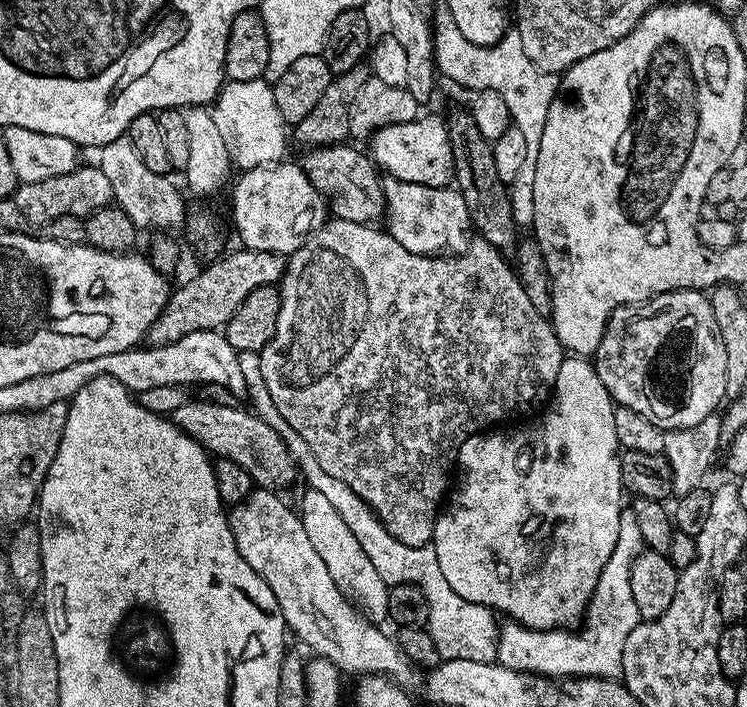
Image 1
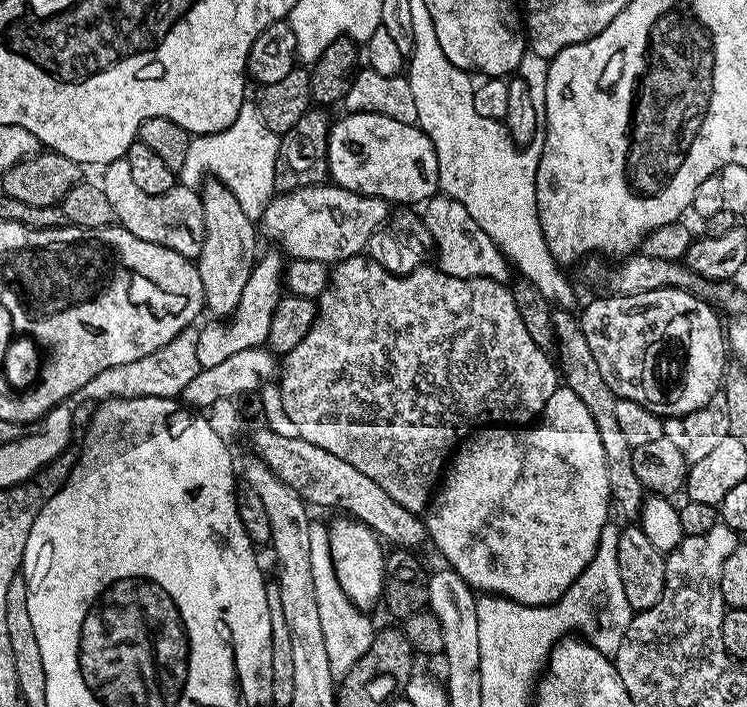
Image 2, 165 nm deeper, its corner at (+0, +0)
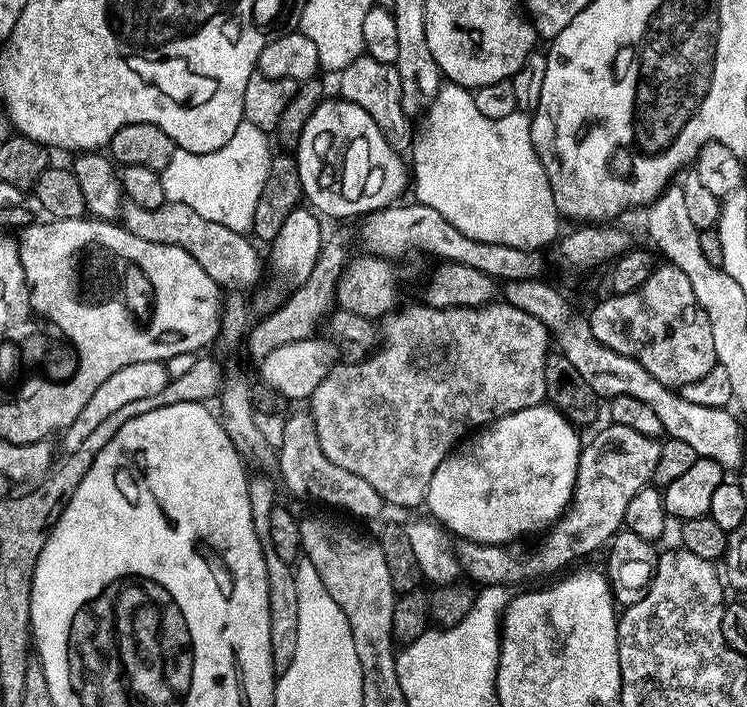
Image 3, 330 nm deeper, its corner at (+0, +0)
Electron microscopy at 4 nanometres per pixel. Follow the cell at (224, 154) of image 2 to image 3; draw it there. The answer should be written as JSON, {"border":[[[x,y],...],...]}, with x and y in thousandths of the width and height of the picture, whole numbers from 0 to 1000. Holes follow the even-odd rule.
{"border":[[[327,171],[311,197],[290,214],[264,216],[237,209],[214,248],[224,284],[254,291],[270,303],[270,308],[303,320],[315,330],[333,330],[363,232],[364,212],[356,192],[352,182]]]}

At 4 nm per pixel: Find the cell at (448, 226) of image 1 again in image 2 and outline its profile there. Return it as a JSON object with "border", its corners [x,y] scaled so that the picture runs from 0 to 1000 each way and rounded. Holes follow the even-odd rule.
{"border":[[[593,274],[580,277],[566,296],[565,310],[580,334],[586,361],[589,359],[586,378],[590,385],[620,396],[649,390],[652,396],[673,403],[679,403],[687,395],[688,385],[680,368],[669,358],[661,341],[653,335],[651,325],[641,322],[635,308],[624,303],[624,291],[618,291],[612,283],[604,283]]]}

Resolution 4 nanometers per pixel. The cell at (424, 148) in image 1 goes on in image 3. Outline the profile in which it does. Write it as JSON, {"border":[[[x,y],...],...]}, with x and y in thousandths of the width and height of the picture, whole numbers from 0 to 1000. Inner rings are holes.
{"border":[[[435,139],[428,143],[420,161],[410,173],[402,197],[394,205],[394,219],[399,246],[407,270],[406,281],[430,307],[477,306],[486,308],[494,300],[507,294],[518,294],[521,289],[531,287],[541,272],[541,264],[549,260],[549,238],[542,222],[522,207],[522,201],[506,184],[501,167],[485,156],[485,150],[474,150],[459,139]]]}

